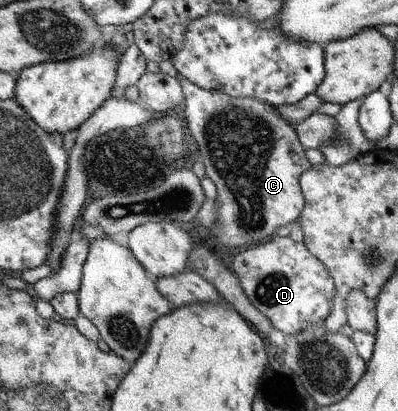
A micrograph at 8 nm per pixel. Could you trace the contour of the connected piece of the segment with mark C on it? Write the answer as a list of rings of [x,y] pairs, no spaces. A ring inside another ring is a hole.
[[[184,77],[179,78],[178,82],[185,96],[185,120],[203,158],[206,175],[217,187],[214,200],[217,220],[211,228],[207,228],[217,248],[235,249],[245,244],[255,246],[264,243],[265,238],[279,226],[289,227],[297,221],[305,206],[300,180],[312,165],[305,156],[306,149],[297,137],[295,126],[281,117],[275,107],[255,98],[237,98],[219,91],[207,91]]]

